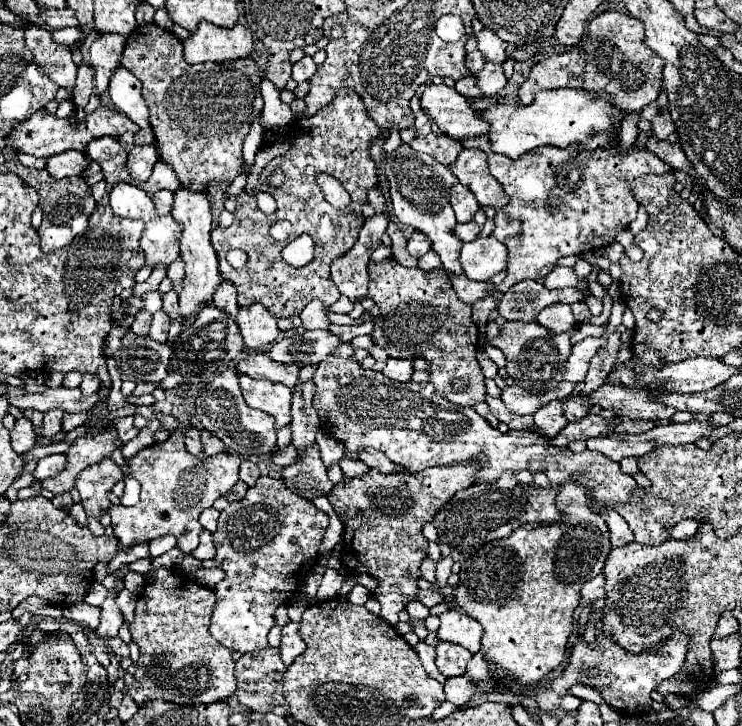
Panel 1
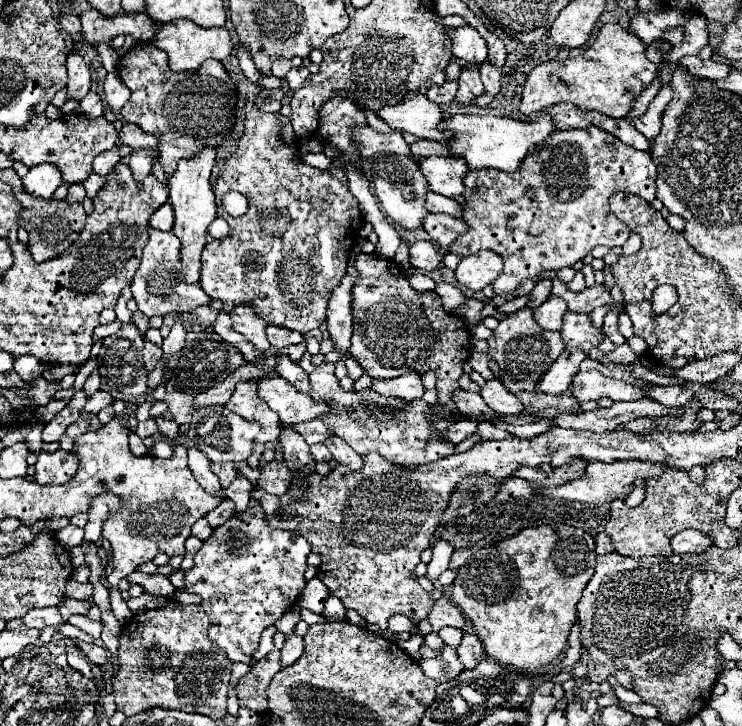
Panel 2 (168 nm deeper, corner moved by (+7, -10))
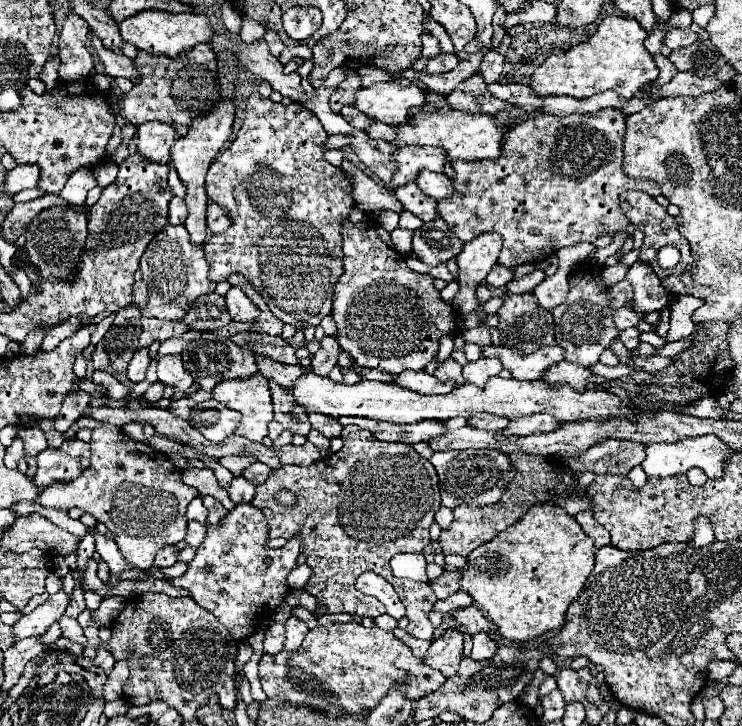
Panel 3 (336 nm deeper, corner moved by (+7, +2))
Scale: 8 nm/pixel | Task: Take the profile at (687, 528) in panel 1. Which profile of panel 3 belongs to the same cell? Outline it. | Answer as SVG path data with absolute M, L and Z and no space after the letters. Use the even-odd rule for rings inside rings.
M698 516L698 518L694 520L694 536L692 536L690 542L692 542L696 548L714 542L714 530L712 530L710 520L708 520L706 516Z

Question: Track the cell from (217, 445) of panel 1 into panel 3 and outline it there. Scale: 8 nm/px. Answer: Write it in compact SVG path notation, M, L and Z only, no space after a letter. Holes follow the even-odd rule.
M254 462L244 470L244 478L254 485L262 484L268 474L270 474L270 468L266 464L262 464L262 462Z

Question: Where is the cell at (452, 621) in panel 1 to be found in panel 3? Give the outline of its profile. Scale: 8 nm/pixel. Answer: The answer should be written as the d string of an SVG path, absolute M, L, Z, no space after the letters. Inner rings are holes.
M476 632L472 636L472 652L470 652L470 658L472 660L490 660L496 652L496 642L486 634L486 632Z

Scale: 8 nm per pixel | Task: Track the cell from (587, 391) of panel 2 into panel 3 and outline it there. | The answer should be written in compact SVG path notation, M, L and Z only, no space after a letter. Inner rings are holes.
M562 360L546 372L544 382L548 382L548 384L570 384L572 388L578 388L580 392L584 392L586 384L590 382L592 376L594 376L594 372L590 368Z

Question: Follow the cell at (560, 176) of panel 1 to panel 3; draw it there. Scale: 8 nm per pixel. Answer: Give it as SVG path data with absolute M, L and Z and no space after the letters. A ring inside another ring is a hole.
M604 108L604 110L598 110L594 114L570 114L570 116L552 116L552 114L548 114L548 116L538 116L538 118L532 118L532 120L518 122L510 132L506 132L506 144L502 144L504 152L502 152L500 158L496 158L496 160L474 160L474 162L466 162L466 160L452 162L452 168L456 172L454 194L450 198L438 202L438 212L440 212L442 220L448 224L448 228L452 228L452 232L464 244L474 240L476 236L480 236L484 232L498 232L502 236L502 240L504 240L498 264L504 266L504 268L514 268L514 266L524 264L524 262L536 264L536 262L542 262L548 256L556 254L560 248L566 248L566 246L572 246L572 244L578 244L578 242L594 242L598 236L604 236L604 234L626 232L628 220L626 220L624 212L618 206L618 196L624 190L642 190L642 192L656 192L656 194L660 194L660 188L658 188L656 182L636 180L636 178L630 178L630 176L624 174L624 170L622 170L624 132L626 132L626 116L620 110L614 110L614 108Z

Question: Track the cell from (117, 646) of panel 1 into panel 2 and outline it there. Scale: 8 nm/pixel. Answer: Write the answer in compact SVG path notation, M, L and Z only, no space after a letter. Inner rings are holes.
M76 640L76 646L78 646L78 650L80 650L92 664L102 666L102 664L108 662L108 652L106 652L106 648L102 648L102 646L98 646L98 644L86 644L86 642L80 642L80 640Z

